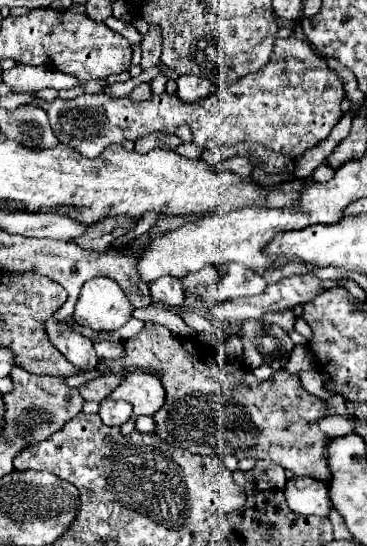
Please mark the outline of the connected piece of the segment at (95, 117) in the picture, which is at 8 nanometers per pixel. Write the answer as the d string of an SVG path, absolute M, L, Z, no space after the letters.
M290 36L286 40L276 38L268 64L256 74L248 74L236 84L220 86L214 94L196 102L184 102L168 92L144 102L132 102L128 96L112 98L106 92L98 92L82 94L74 100L34 100L34 104L48 114L60 144L86 158L98 158L106 146L122 144L126 138L136 142L156 132L176 134L178 126L188 124L194 144L202 148L248 142L262 144L276 154L296 160L324 140L342 118L340 102L344 94L344 82L338 78L338 72L332 70L308 42Z

